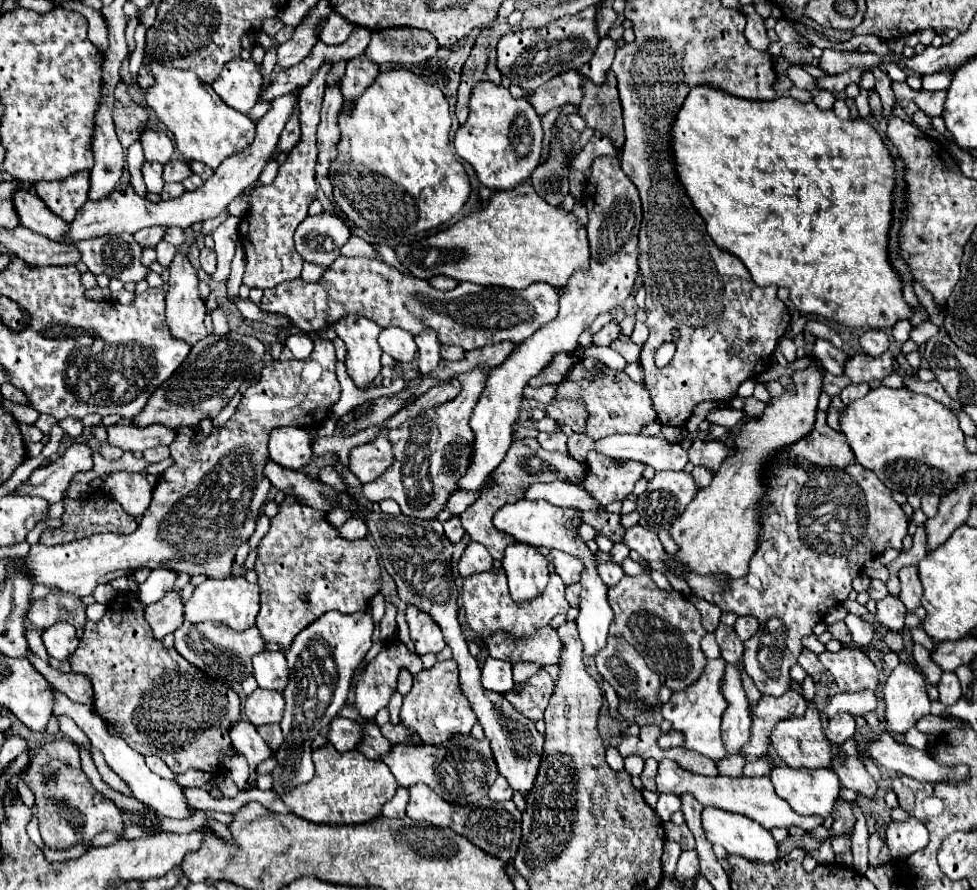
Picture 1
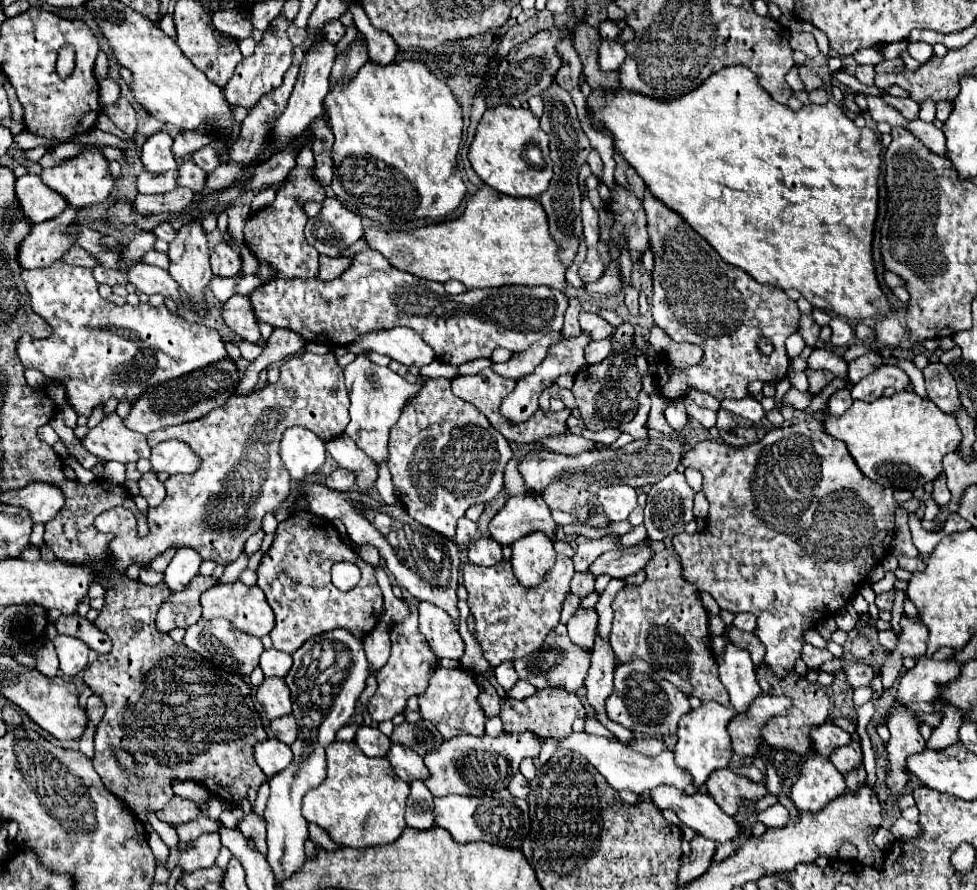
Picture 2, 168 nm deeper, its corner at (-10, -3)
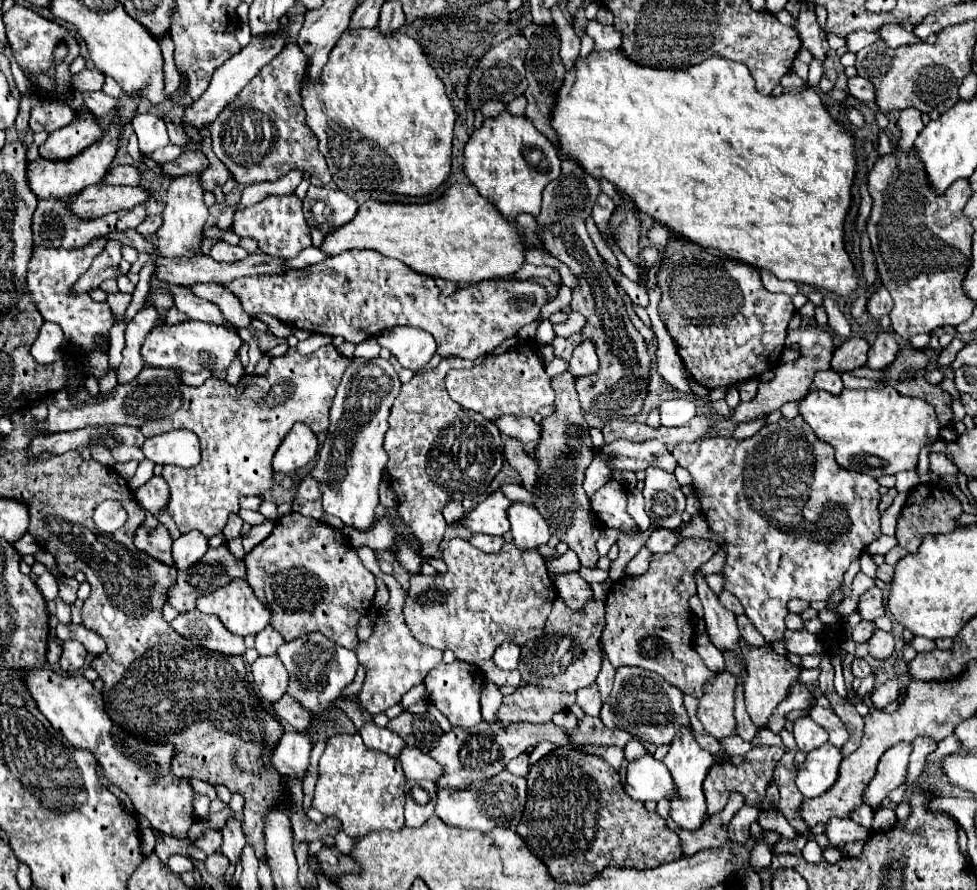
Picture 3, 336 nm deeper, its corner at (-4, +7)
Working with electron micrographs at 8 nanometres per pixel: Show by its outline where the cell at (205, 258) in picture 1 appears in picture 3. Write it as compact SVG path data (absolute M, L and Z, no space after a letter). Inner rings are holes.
M217 242L213 248L211 248L211 258L213 260L223 260L223 262L237 262L241 258L245 258L247 252L241 248L241 246L231 246L227 242Z

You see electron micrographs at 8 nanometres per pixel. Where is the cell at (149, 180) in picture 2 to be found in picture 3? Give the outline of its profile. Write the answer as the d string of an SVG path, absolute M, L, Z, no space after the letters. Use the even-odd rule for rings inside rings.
M115 166L103 176L105 184L113 186L137 186L139 184L139 168L137 166Z

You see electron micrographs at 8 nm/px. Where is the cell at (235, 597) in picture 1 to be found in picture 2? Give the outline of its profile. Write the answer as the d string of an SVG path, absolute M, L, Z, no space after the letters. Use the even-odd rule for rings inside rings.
M233 582L233 584L215 584L201 596L201 606L203 606L203 618L213 620L213 618L225 618L229 620L235 628L239 628L245 634L263 638L273 630L273 610L265 600L263 590L259 586L245 586L243 582Z

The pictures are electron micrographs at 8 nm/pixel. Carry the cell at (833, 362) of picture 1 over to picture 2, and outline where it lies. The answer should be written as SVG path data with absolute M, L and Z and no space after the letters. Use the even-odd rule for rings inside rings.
M835 316L831 322L829 322L831 330L833 330L833 336L831 336L831 344L833 346L849 346L853 342L853 328L847 320Z

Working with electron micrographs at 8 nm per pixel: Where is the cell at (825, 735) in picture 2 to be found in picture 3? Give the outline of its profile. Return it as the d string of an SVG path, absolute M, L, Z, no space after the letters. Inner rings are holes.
M801 716L799 720L795 720L795 744L799 748L799 752L811 752L817 746L827 742L827 734L823 728L819 728L819 724L815 724L809 716Z

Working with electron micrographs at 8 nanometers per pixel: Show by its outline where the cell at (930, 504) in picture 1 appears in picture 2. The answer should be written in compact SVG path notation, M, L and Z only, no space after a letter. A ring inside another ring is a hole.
M939 476L935 482L933 482L933 492L931 492L931 500L937 504L937 506L945 506L949 502L951 494L949 494L949 488L945 484L945 476Z

